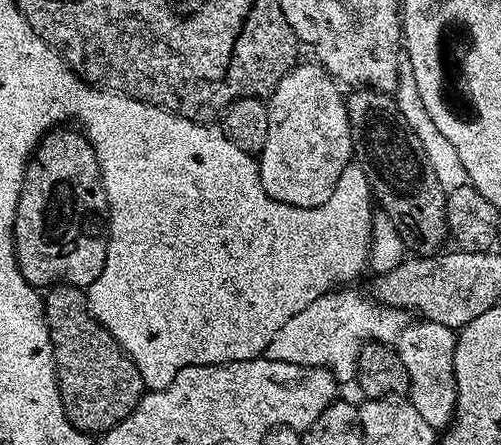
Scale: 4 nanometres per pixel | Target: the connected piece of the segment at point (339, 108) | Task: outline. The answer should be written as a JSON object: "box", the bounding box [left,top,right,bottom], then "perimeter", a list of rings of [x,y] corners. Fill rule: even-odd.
{"box":[258,63,354,208],"perimeter":[[[297,63],[267,97],[270,134],[266,134],[266,146],[258,154],[260,177],[266,194],[278,202],[299,208],[322,206],[326,198],[334,194],[338,178],[342,178],[342,170],[346,170],[346,166],[354,160],[352,123],[348,121],[348,105],[342,92],[340,96],[341,85],[319,63],[311,63]]]}

